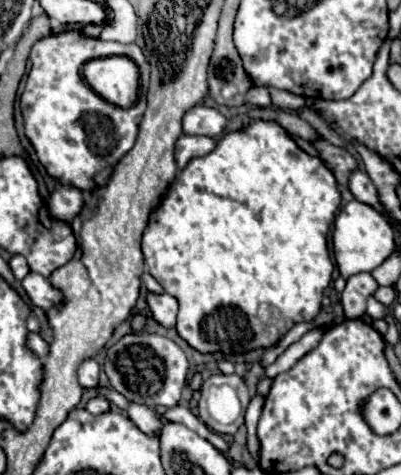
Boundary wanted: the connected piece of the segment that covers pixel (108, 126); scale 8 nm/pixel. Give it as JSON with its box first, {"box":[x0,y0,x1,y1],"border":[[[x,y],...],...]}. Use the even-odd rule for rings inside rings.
{"box":[19,31,149,191],"border":[[[65,31],[59,35],[49,35],[45,39],[39,39],[31,47],[29,59],[31,59],[31,71],[27,75],[27,83],[19,99],[19,107],[25,119],[25,135],[31,141],[39,163],[61,185],[73,185],[79,191],[107,185],[115,165],[135,145],[139,123],[147,107],[145,93],[149,83],[149,63],[143,51],[135,43],[123,45],[115,41],[91,39],[85,37],[81,31]],[[111,55],[131,57],[139,67],[141,93],[139,93],[139,101],[129,109],[121,109],[101,99],[85,83],[81,75],[81,69],[89,59],[111,57]],[[101,129],[105,129],[105,149],[97,149],[99,145],[93,143],[95,133]]]}

